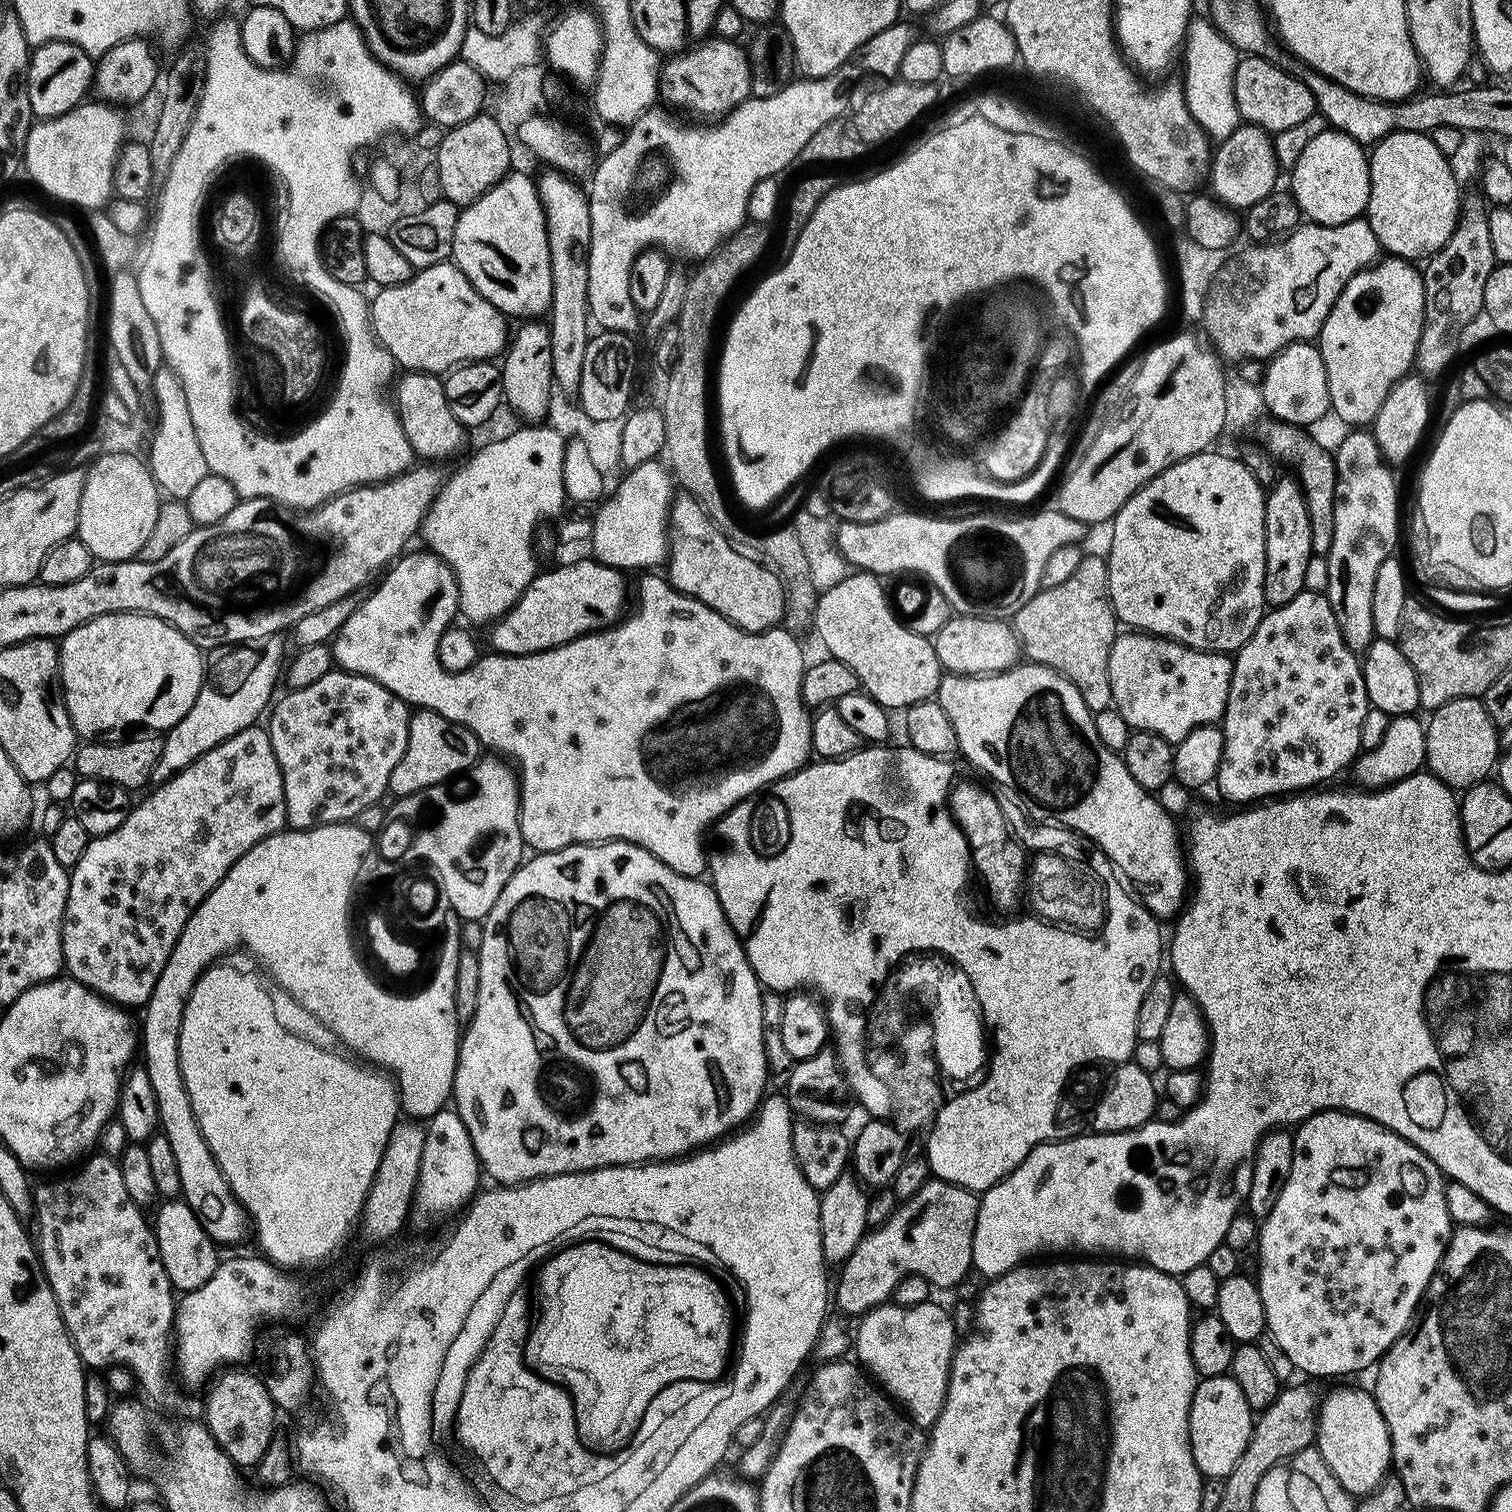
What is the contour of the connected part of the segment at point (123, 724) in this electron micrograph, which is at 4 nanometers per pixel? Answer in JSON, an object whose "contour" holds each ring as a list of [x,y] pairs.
{"contour":[[[115,612],[114,614],[106,614],[105,616],[99,616],[98,618],[94,618],[90,622],[86,622],[82,626],[78,626],[74,630],[70,630],[63,636],[63,638],[59,641],[58,644],[60,650],[60,687],[64,689],[64,705],[66,706],[66,710],[70,714],[70,722],[74,726],[74,730],[76,731],[77,737],[83,738],[85,741],[92,742],[97,738],[104,738],[107,732],[116,732],[112,734],[120,734],[123,728],[132,728],[128,730],[151,730],[153,732],[158,732],[161,734],[167,733],[168,729],[173,728],[178,722],[182,722],[182,718],[186,718],[186,714],[190,710],[190,706],[194,706],[194,698],[198,698],[198,694],[200,693],[200,687],[204,685],[204,677],[206,675],[206,660],[202,657],[202,649],[196,645],[193,640],[190,638],[186,638],[186,634],[182,634],[174,625],[166,623],[164,620],[159,620],[156,616],[146,616],[142,612]]]}

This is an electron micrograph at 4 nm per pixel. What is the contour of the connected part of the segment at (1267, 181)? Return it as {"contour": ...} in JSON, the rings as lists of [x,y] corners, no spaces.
{"contour":[[[1247,122],[1230,134],[1230,138],[1219,141],[1216,157],[1212,160],[1211,195],[1219,200],[1225,208],[1247,210],[1254,206],[1266,194],[1277,187],[1276,152],[1272,149],[1273,137],[1262,128]]]}

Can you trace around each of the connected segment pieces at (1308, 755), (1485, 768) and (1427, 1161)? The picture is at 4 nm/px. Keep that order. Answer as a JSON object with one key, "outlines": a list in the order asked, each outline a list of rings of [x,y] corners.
{"outlines":[[[[1307,590],[1298,594],[1294,602],[1286,602],[1286,606],[1278,606],[1265,611],[1264,617],[1258,622],[1254,634],[1243,644],[1239,652],[1235,653],[1232,661],[1232,677],[1230,678],[1230,694],[1226,698],[1226,710],[1222,727],[1224,730],[1224,749],[1222,762],[1218,766],[1218,774],[1214,781],[1217,788],[1228,800],[1233,800],[1233,805],[1248,806],[1253,802],[1263,801],[1265,798],[1280,798],[1285,794],[1299,794],[1305,790],[1315,789],[1323,780],[1336,776],[1340,771],[1351,769],[1355,759],[1362,751],[1360,739],[1364,736],[1364,723],[1368,720],[1370,705],[1366,694],[1364,670],[1357,653],[1342,638],[1338,630],[1338,618],[1334,618],[1334,610],[1330,610],[1327,595]]],[[[1463,696],[1446,702],[1427,717],[1426,768],[1432,775],[1453,790],[1467,790],[1475,784],[1483,784],[1493,775],[1502,752],[1501,733],[1496,723],[1486,714],[1483,699]]],[[[1339,1110],[1315,1112],[1308,1120],[1300,1121],[1292,1141],[1294,1162],[1290,1166],[1290,1178],[1286,1178],[1286,1186],[1282,1186],[1282,1194],[1278,1194],[1278,1202],[1274,1202],[1274,1210],[1270,1210],[1270,1214],[1263,1217],[1261,1224],[1264,1225],[1260,1228],[1258,1283],[1262,1294],[1262,1306],[1266,1310],[1268,1323],[1266,1331],[1274,1334],[1278,1346],[1286,1350],[1286,1358],[1290,1358],[1297,1373],[1305,1372],[1308,1376],[1348,1376],[1351,1372],[1364,1372],[1368,1367],[1369,1371],[1388,1353],[1392,1343],[1403,1332],[1409,1331],[1421,1307],[1424,1294],[1428,1291],[1428,1283],[1431,1282],[1432,1275],[1436,1273],[1436,1268],[1444,1257],[1444,1247],[1447,1246],[1454,1231],[1446,1177],[1429,1156],[1418,1150],[1418,1146],[1394,1134],[1389,1128],[1383,1128],[1378,1122],[1350,1112]]]]}

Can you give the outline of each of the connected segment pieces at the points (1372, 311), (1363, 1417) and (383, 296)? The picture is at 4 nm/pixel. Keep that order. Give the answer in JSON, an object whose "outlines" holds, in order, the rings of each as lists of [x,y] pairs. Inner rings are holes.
{"outlines":[[[[1389,255],[1381,258],[1371,268],[1364,268],[1342,290],[1334,302],[1326,322],[1320,327],[1318,347],[1322,362],[1326,362],[1326,382],[1332,403],[1331,411],[1348,426],[1368,426],[1376,419],[1386,394],[1403,376],[1409,375],[1416,362],[1416,350],[1425,320],[1424,296],[1426,280],[1415,263]]],[[[1336,1388],[1325,1400],[1323,1397],[1316,1414],[1314,1448],[1349,1496],[1369,1496],[1392,1468],[1390,1434],[1375,1395],[1360,1388]]],[[[445,262],[429,268],[421,268],[406,282],[398,286],[380,288],[376,297],[370,300],[370,319],[373,333],[379,344],[387,350],[389,357],[401,364],[401,369],[409,372],[427,372],[429,374],[447,373],[461,365],[471,364],[474,360],[495,361],[496,348],[503,349],[506,344],[504,323],[506,317],[494,305],[486,302],[478,290],[462,274],[455,263]]]]}

